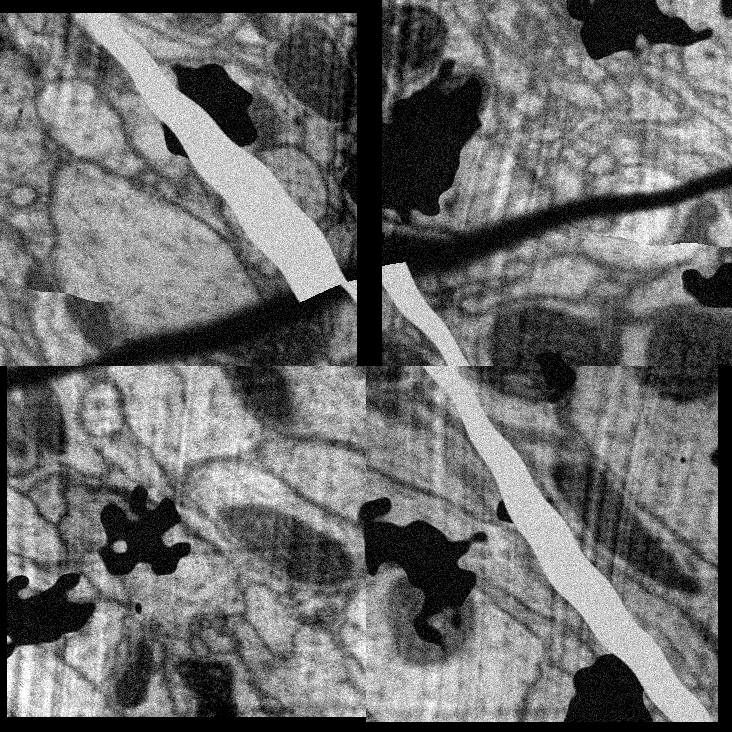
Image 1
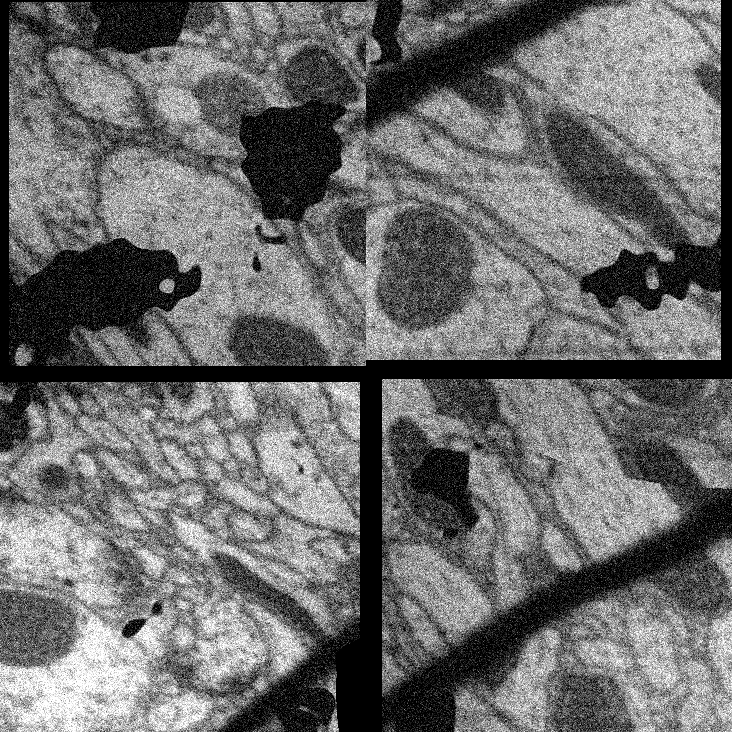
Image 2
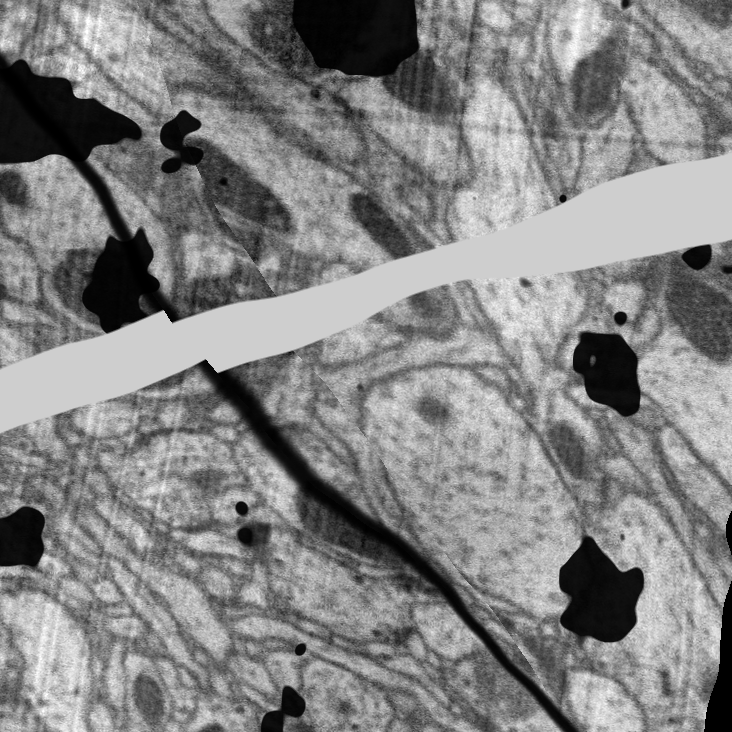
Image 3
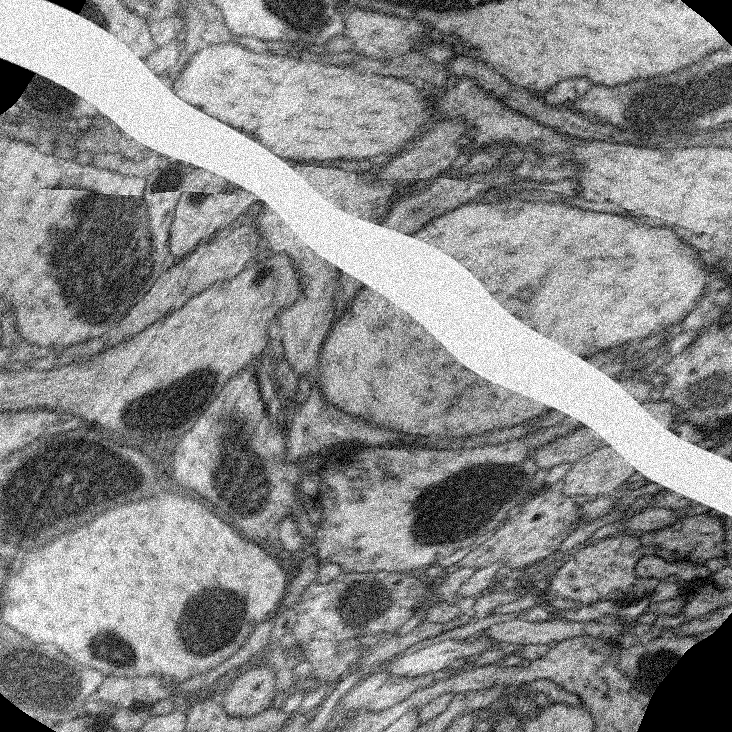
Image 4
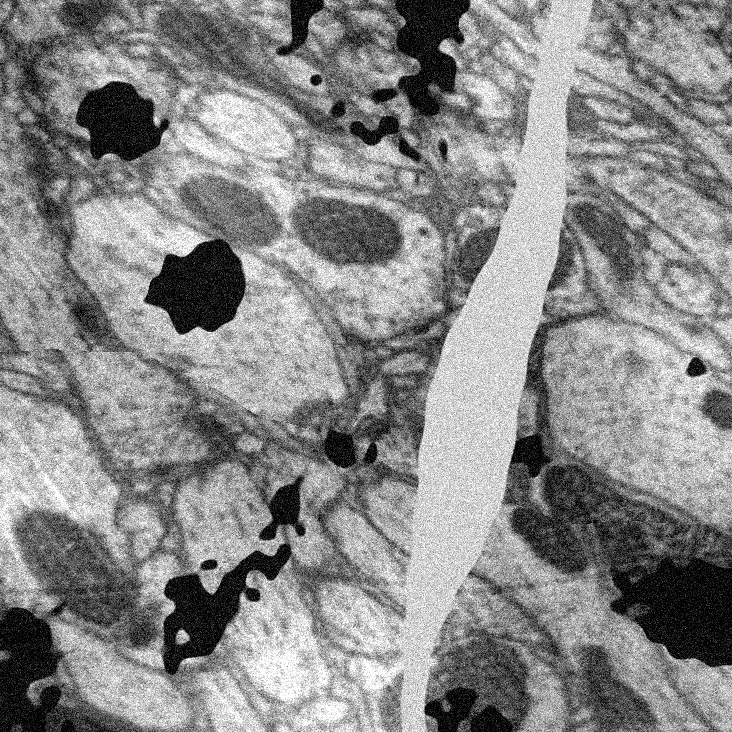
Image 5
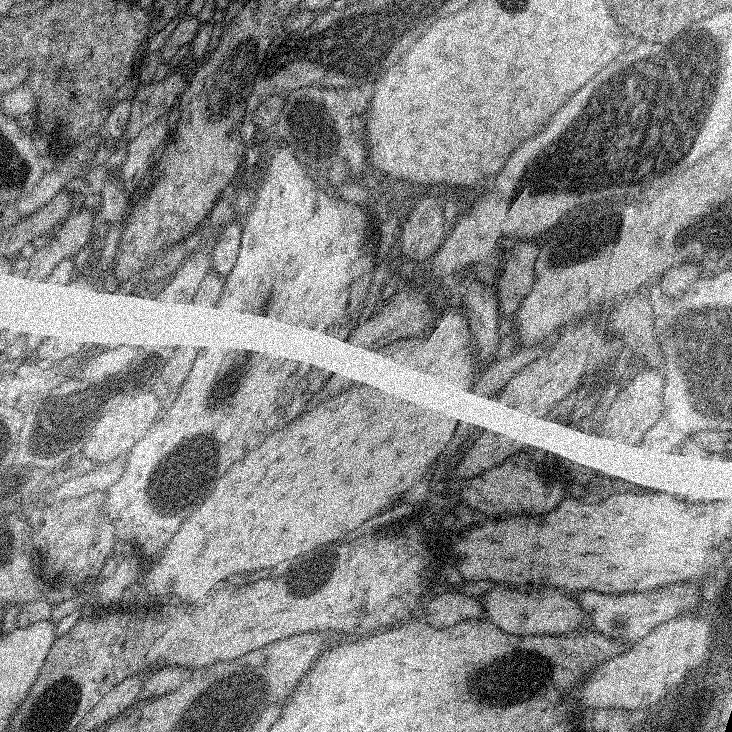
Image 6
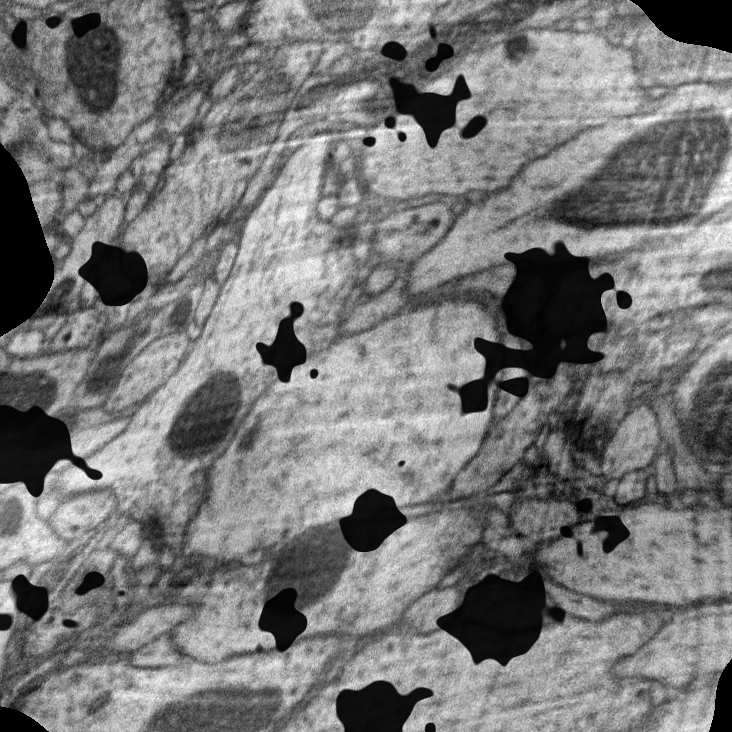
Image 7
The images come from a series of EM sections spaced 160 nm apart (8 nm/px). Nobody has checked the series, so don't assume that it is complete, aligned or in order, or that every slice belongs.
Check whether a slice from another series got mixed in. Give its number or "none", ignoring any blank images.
none

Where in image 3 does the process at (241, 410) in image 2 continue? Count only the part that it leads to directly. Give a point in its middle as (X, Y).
(102, 724)

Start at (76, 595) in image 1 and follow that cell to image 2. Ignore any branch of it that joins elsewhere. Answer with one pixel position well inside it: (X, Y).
(422, 629)

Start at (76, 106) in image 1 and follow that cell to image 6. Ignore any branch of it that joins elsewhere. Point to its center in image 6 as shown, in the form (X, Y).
(15, 661)

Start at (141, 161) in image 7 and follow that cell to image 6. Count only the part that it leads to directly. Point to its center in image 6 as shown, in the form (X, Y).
(139, 159)

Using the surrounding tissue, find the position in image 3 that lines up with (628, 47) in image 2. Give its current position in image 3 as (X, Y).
(78, 206)

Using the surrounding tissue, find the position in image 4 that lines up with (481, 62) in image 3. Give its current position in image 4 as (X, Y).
(216, 83)

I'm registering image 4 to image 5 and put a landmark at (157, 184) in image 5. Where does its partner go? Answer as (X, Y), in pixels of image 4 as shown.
(651, 335)

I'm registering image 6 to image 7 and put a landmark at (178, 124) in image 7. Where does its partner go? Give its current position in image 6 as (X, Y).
(155, 121)

